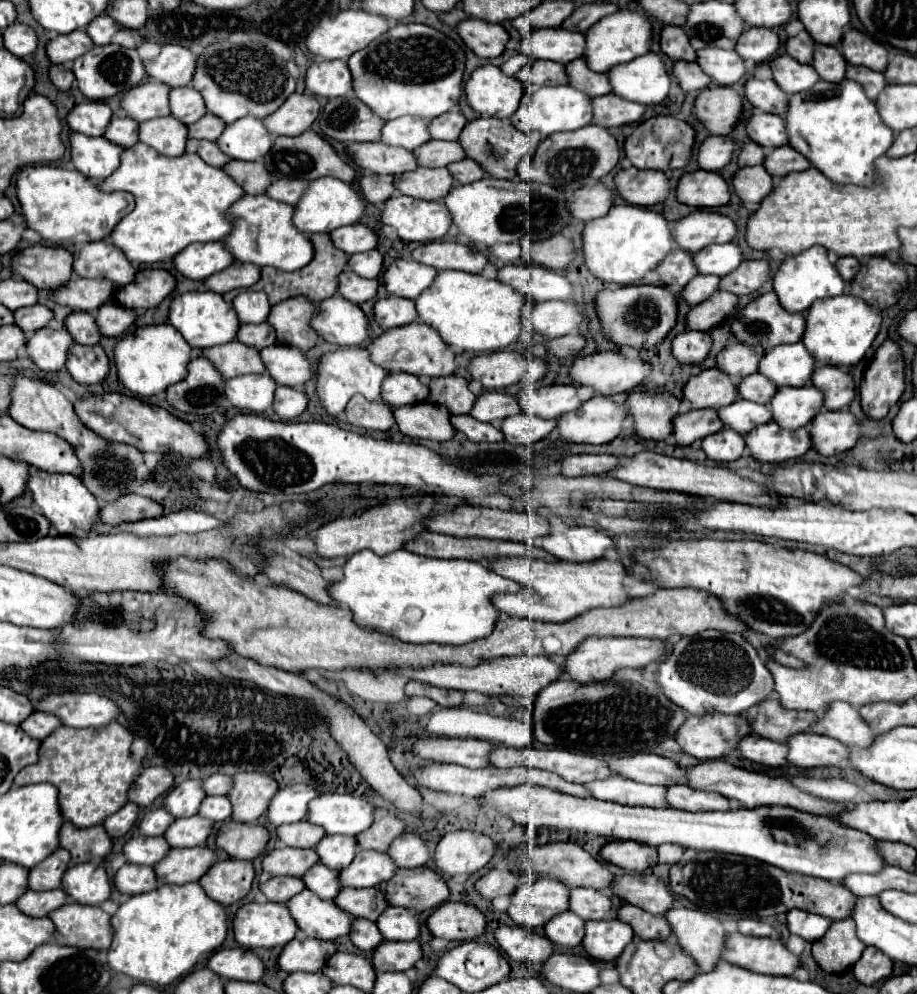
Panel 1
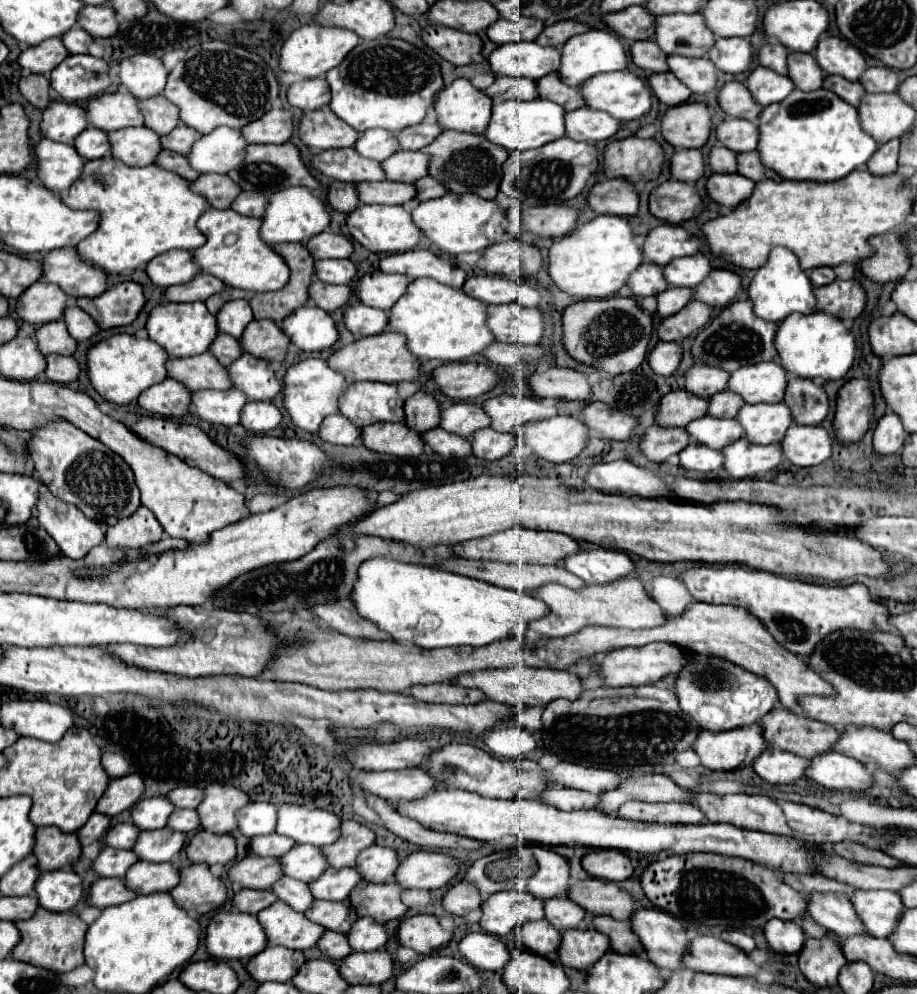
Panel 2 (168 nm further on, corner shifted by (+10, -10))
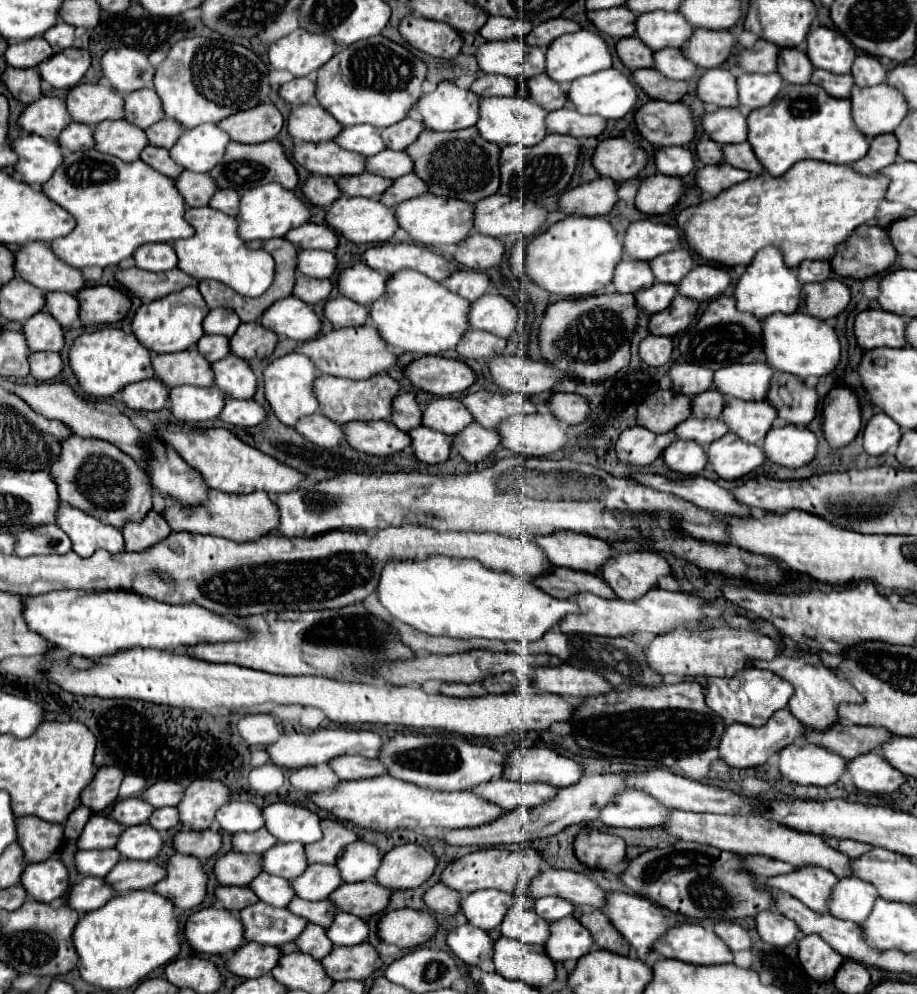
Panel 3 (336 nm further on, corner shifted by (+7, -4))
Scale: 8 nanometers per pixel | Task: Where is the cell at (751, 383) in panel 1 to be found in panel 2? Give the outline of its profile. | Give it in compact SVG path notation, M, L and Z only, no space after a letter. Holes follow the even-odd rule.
M724 390L724 392L718 392L714 398L710 398L708 414L720 416L720 418L736 418L738 408L742 408L742 406L744 406L744 402L736 392Z

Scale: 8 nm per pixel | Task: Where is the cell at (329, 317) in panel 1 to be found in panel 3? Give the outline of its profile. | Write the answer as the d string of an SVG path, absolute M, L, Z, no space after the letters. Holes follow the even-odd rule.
M293 296L281 298L277 304L269 306L269 310L259 318L259 324L277 336L285 336L295 342L313 340L321 330L321 322L313 308Z

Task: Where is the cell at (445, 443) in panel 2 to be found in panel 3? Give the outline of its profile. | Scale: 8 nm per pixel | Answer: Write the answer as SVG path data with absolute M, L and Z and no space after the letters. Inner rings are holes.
M425 426L413 428L407 434L411 438L411 446L413 446L417 460L421 460L425 464L439 464L449 458L449 452L451 452L451 438L449 436L429 430Z

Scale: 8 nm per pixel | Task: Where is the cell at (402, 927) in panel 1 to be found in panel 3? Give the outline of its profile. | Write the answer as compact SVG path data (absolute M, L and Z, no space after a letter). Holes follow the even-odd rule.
M337 912L333 926L327 928L327 936L333 946L355 946L367 940L369 928L363 918L357 918L347 912Z

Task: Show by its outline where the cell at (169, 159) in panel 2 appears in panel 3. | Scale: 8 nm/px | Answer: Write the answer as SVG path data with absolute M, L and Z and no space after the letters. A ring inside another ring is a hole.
M147 146L145 148L145 152L141 152L141 156L139 156L145 164L149 164L149 166L153 166L157 172L161 172L161 174L165 174L165 176L169 176L171 180L175 180L181 172L183 172L183 168L179 166L179 164L175 164L171 158L169 158L169 154L167 154L167 150L165 148L155 148L155 146Z

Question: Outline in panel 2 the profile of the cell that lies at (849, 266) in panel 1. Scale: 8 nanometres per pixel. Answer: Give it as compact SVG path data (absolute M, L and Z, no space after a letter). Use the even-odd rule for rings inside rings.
M826 266L824 268L814 268L812 274L810 274L810 280L812 280L814 286L826 286L826 284L834 282L834 278L836 278L834 270L826 268Z

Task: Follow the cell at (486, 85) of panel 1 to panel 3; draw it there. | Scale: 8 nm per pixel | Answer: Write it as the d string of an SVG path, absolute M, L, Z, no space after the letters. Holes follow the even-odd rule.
M441 82L431 94L421 96L413 108L421 114L425 128L429 128L429 130L435 130L435 132L463 130L463 128L475 126L475 122L479 118L479 96L469 90L457 88L453 82Z

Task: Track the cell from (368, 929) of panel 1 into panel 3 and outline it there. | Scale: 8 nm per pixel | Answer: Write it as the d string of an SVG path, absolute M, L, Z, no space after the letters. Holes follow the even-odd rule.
M307 924L303 934L299 934L299 938L295 938L295 944L301 952L321 960L325 958L325 954L331 952L333 944L329 942L327 934L325 934L325 928L317 926L317 924Z

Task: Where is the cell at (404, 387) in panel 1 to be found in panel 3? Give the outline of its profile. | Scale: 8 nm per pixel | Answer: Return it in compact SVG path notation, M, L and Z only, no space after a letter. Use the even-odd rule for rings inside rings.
M375 374L367 380L349 380L337 376L319 376L313 382L313 394L317 394L317 402L321 406L321 414L325 418L345 424L353 420L387 420L391 416L391 402L399 392L399 384L387 374Z

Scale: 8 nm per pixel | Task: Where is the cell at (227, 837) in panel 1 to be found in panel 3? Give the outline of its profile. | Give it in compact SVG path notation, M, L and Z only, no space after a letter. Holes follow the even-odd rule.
M175 832L173 836L173 848L179 854L187 854L187 856L195 856L199 860L203 858L211 858L219 848L221 848L221 834L219 832Z

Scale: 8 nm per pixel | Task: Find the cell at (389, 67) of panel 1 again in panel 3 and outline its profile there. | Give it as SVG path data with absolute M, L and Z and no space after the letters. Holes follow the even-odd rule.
M373 36L365 42L337 52L317 72L317 102L345 128L355 124L371 124L387 128L407 116L413 102L421 98L421 82L425 80L427 66L413 56L407 48L387 40L385 36Z

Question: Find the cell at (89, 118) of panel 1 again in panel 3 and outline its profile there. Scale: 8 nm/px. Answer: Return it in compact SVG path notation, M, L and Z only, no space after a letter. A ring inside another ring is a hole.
M43 96L37 102L29 104L17 118L17 126L23 132L53 140L69 122L71 116L65 110L65 102L61 98L49 98L49 96Z

